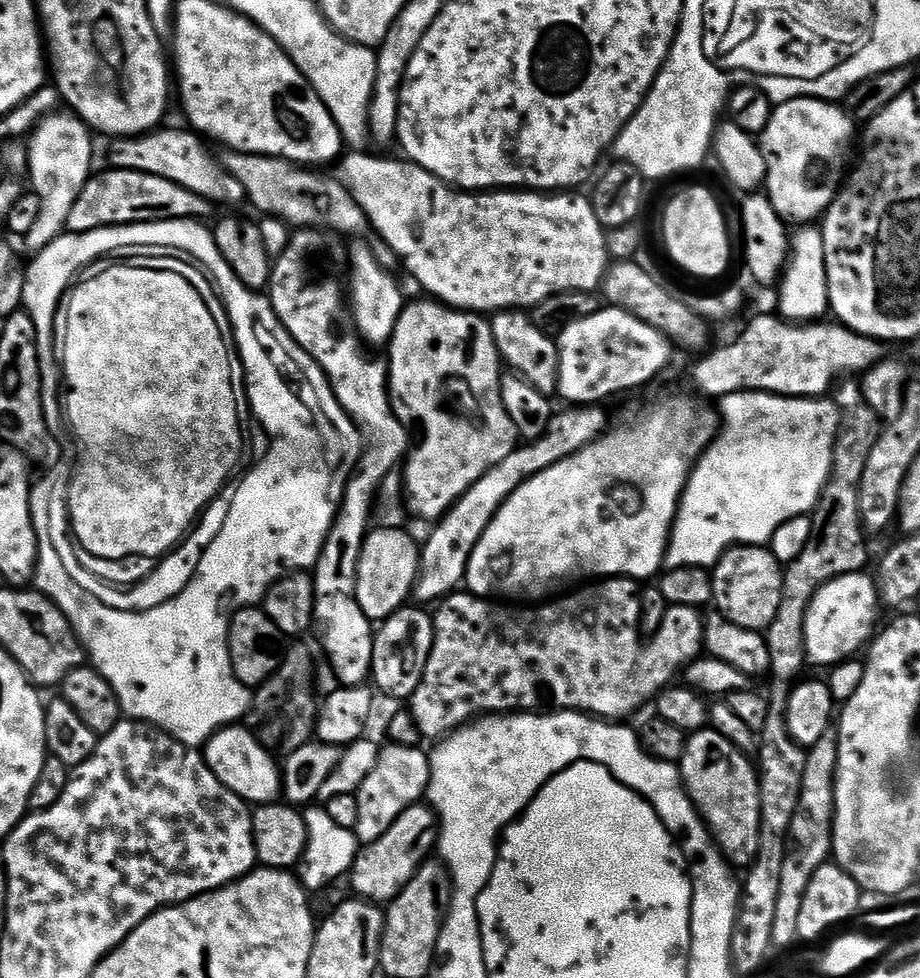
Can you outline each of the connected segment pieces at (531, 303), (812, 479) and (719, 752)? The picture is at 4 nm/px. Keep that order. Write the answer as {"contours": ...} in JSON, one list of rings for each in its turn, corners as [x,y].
{"contours":[[[[364,150],[349,151],[339,161],[338,179],[346,191],[352,195],[354,202],[368,215],[371,231],[377,232],[384,239],[383,243],[391,248],[399,259],[400,256],[404,259],[409,274],[428,291],[425,293],[429,297],[435,298],[439,303],[473,314],[495,314],[501,310],[531,310],[546,298],[556,296],[560,292],[596,292],[603,285],[604,274],[610,267],[606,229],[598,222],[592,209],[592,201],[587,195],[541,194],[536,190],[481,190],[478,192],[457,190],[407,158],[383,160],[380,156],[367,156],[368,154]]],[[[735,392],[719,401],[721,426],[715,440],[697,460],[684,493],[672,534],[664,568],[698,566],[711,569],[730,548],[768,546],[774,530],[790,518],[809,515],[820,500],[832,469],[836,431],[840,428],[840,410],[832,398],[776,396],[772,392]]],[[[701,730],[688,736],[684,757],[679,762],[680,778],[704,821],[711,837],[716,841],[721,856],[733,869],[752,867],[758,854],[760,841],[760,782],[757,769],[747,755],[728,741],[723,731]]]]}

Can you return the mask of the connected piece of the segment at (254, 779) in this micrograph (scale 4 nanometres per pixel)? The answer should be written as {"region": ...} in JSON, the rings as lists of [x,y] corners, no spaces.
{"region":[[[229,726],[220,728],[203,745],[204,760],[214,770],[214,778],[226,786],[238,798],[242,798],[250,806],[275,804],[282,796],[282,768],[266,749],[260,745],[260,740],[244,726]]]}

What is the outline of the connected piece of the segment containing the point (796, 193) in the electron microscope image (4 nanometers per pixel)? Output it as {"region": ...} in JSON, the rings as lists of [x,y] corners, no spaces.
{"region":[[[803,96],[773,107],[770,122],[766,130],[760,133],[758,143],[762,150],[762,158],[766,158],[766,178],[764,179],[766,195],[774,210],[784,221],[795,226],[795,224],[808,224],[811,220],[819,221],[823,217],[834,202],[845,179],[846,169],[849,167],[848,155],[852,152],[852,143],[855,140],[857,143],[857,121],[853,120],[839,103]]]}

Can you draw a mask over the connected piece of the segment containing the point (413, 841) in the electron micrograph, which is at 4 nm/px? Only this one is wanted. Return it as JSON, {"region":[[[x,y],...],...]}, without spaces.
{"region":[[[423,803],[413,804],[401,814],[398,822],[394,822],[394,826],[390,826],[390,830],[386,830],[386,834],[382,834],[382,838],[361,847],[350,873],[352,888],[356,891],[353,893],[361,900],[375,902],[380,906],[387,905],[407,886],[410,878],[414,878],[420,865],[433,855],[437,844],[436,813]]]}

